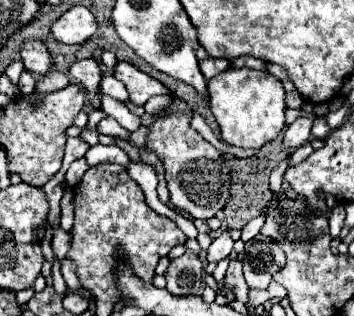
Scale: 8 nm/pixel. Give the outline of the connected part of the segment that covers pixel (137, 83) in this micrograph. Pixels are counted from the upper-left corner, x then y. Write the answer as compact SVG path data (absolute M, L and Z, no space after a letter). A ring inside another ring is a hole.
M118 61L114 77L120 79L126 85L128 95L130 95L132 103L136 103L136 105L144 105L154 95L170 93L168 87L164 87L160 81L156 81L154 77L142 73L140 69L136 69L134 65L130 65L126 61Z

